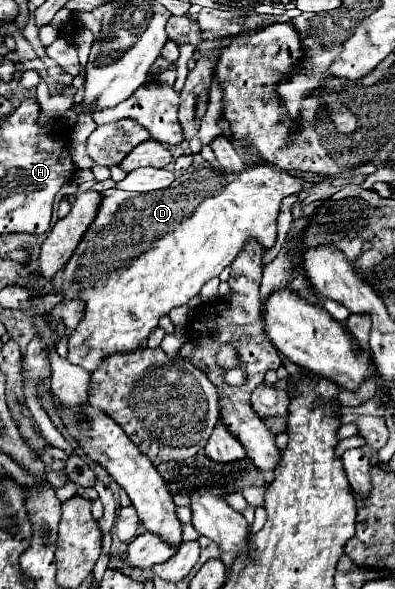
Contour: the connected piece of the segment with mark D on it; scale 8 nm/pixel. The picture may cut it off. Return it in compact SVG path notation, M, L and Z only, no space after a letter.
M248 150L244 154L244 174L230 176L226 172L200 168L182 172L170 188L160 192L102 192L98 214L64 268L64 300L84 300L84 318L68 338L68 362L78 364L92 374L108 356L138 350L150 332L158 328L158 320L172 308L184 306L198 296L200 288L236 258L246 240L256 238L264 248L274 244L280 202L302 190L300 178L278 168L256 166L254 162L260 162L260 158Z

